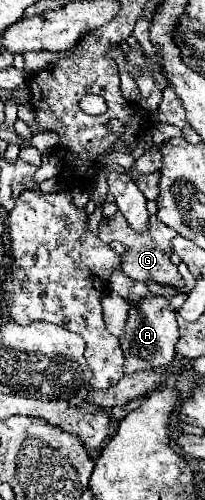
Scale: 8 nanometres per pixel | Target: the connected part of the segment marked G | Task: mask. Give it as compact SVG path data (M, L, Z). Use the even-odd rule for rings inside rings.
M115 213L113 217L105 217L99 225L99 237L105 241L105 243L111 243L111 241L119 241L125 245L125 253L121 255L123 259L123 271L135 279L135 281L157 281L161 285L171 285L179 291L183 291L183 279L181 275L177 273L177 265L171 261L171 255L173 255L173 249L171 249L171 239L175 237L175 229L163 225L155 215L149 217L149 229L147 233L137 233L135 229L127 227L127 221L123 217L123 213Z

